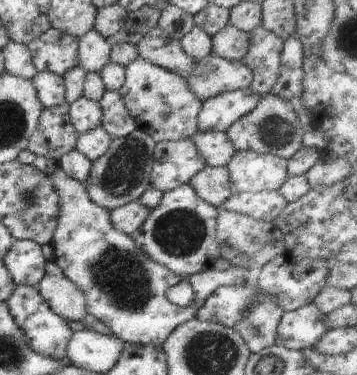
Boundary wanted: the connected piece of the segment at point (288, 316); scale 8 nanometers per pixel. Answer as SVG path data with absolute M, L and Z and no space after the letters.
M314 303L285 312L277 330L277 344L300 351L318 344L328 331L325 317Z

